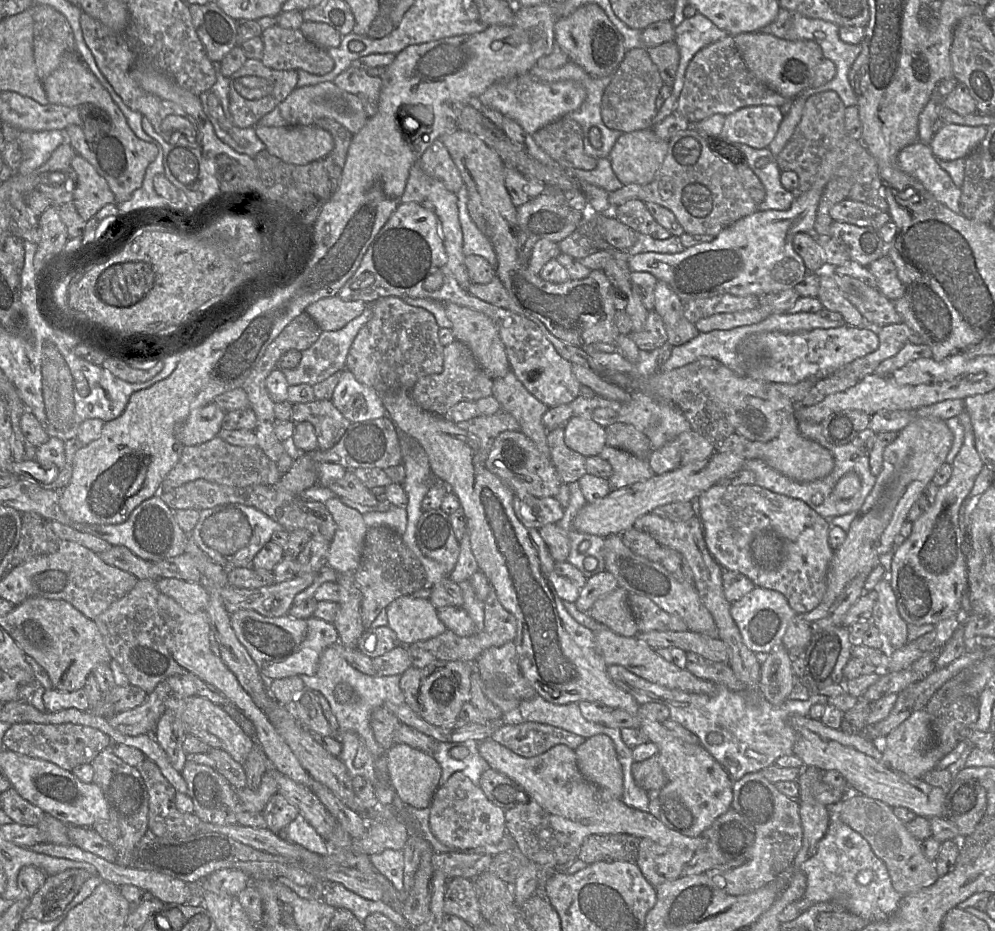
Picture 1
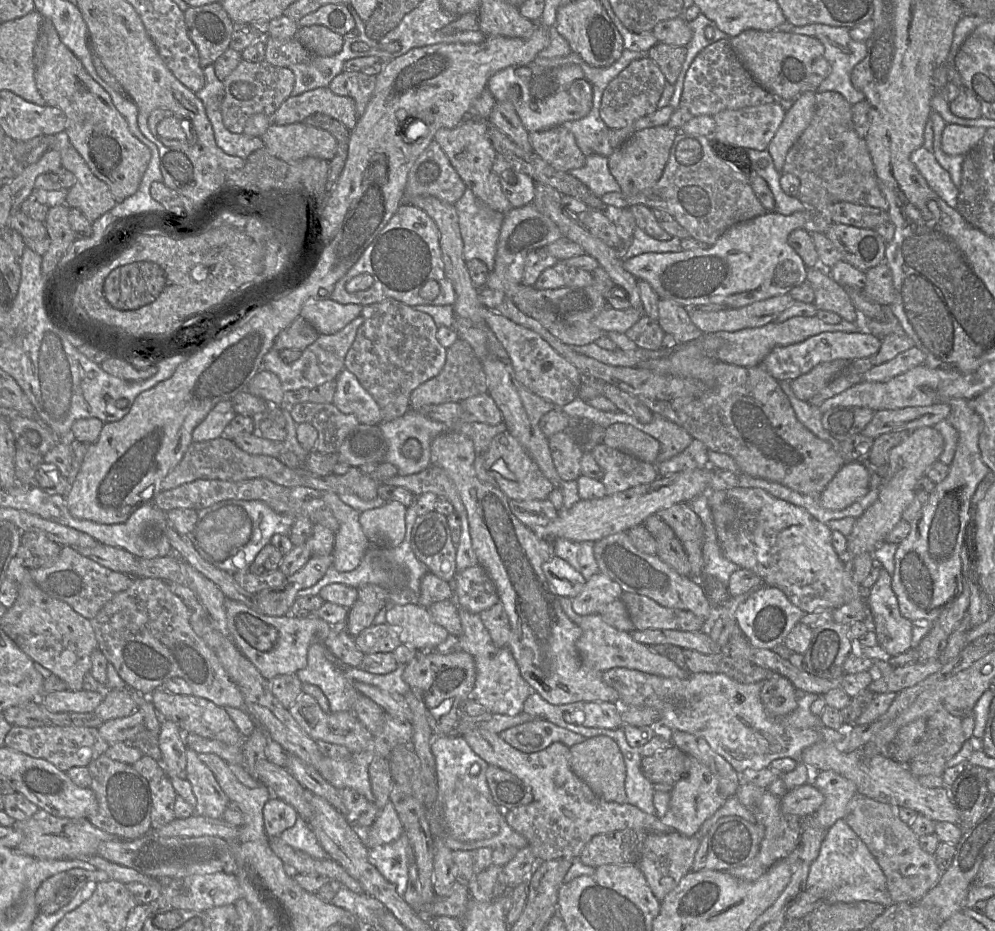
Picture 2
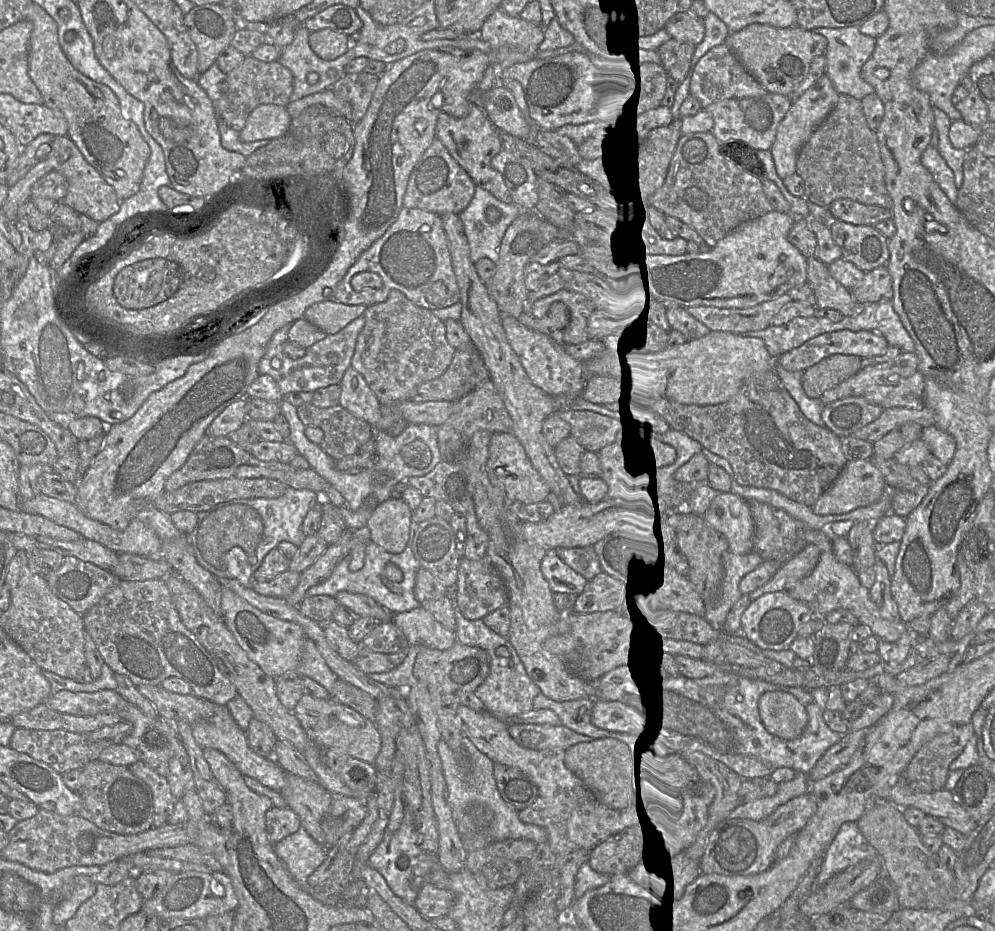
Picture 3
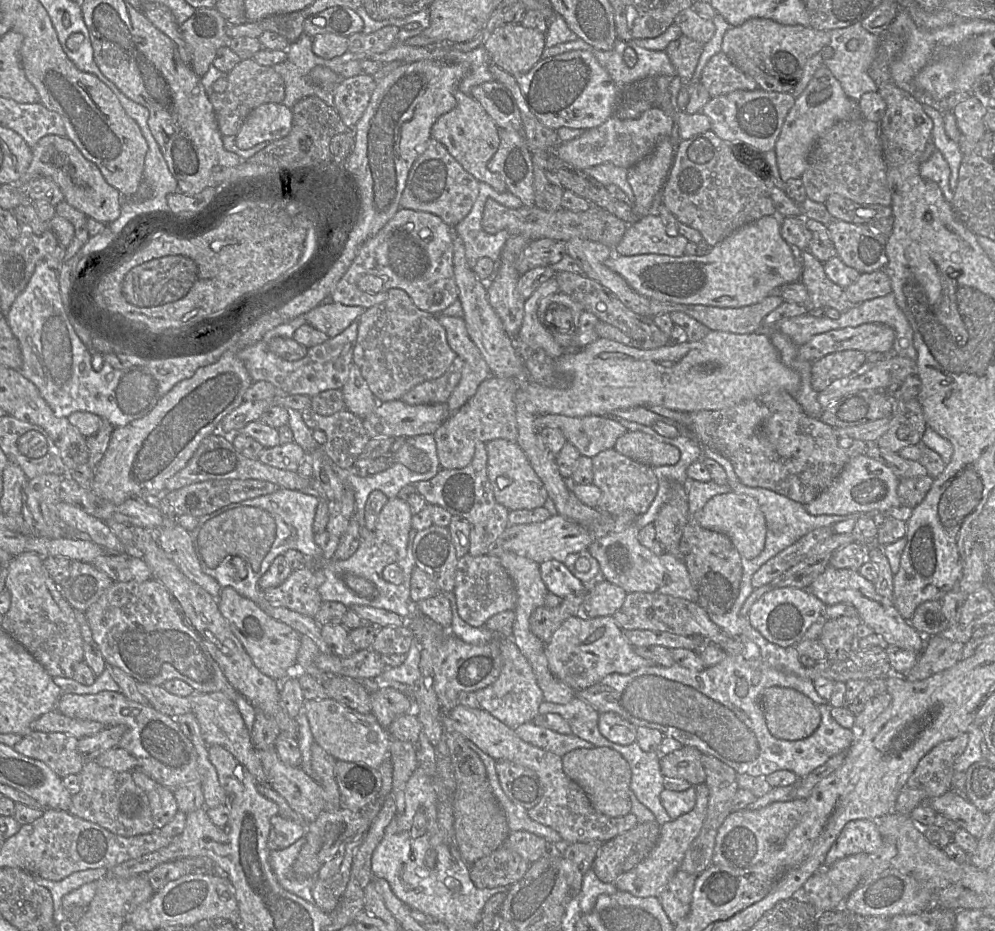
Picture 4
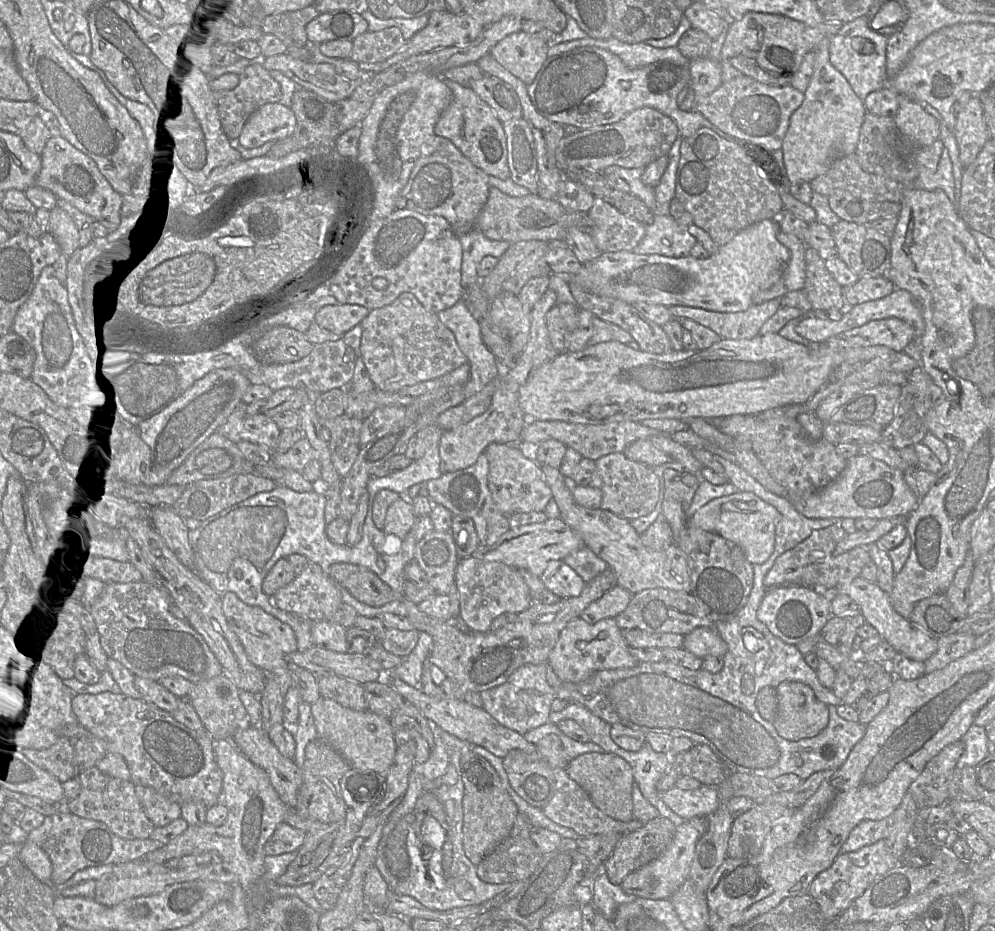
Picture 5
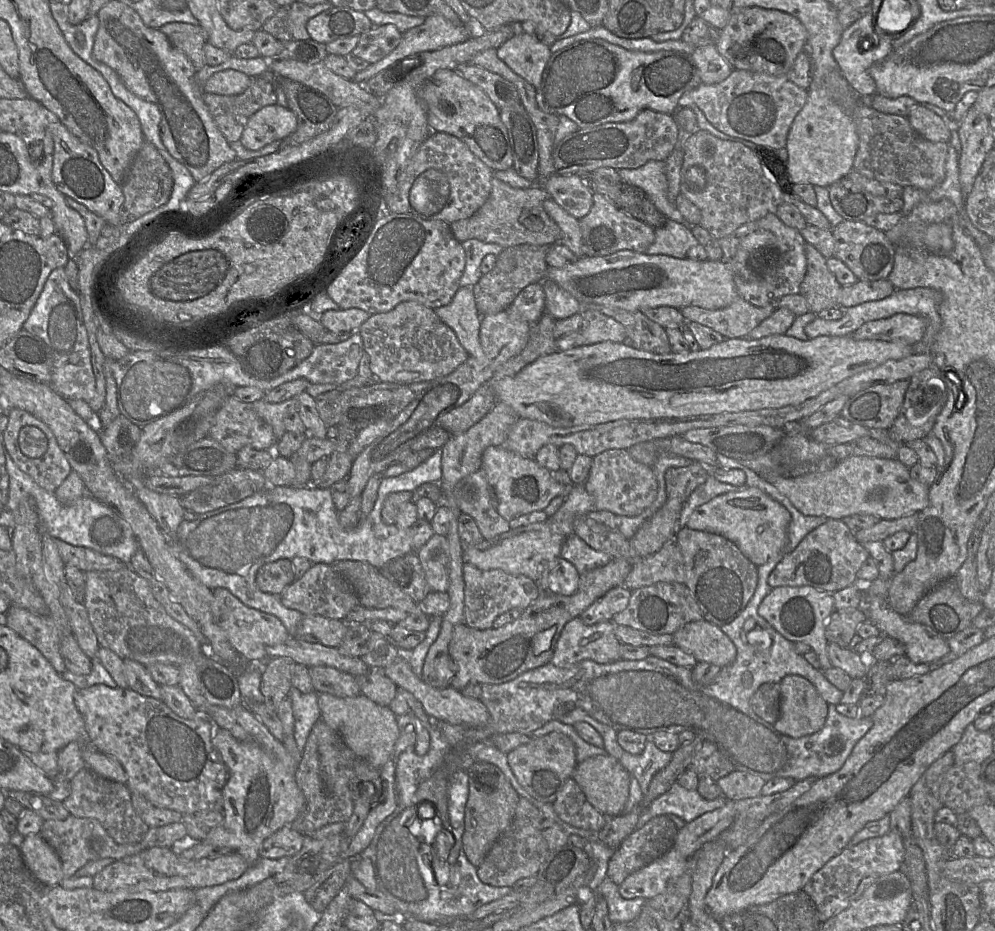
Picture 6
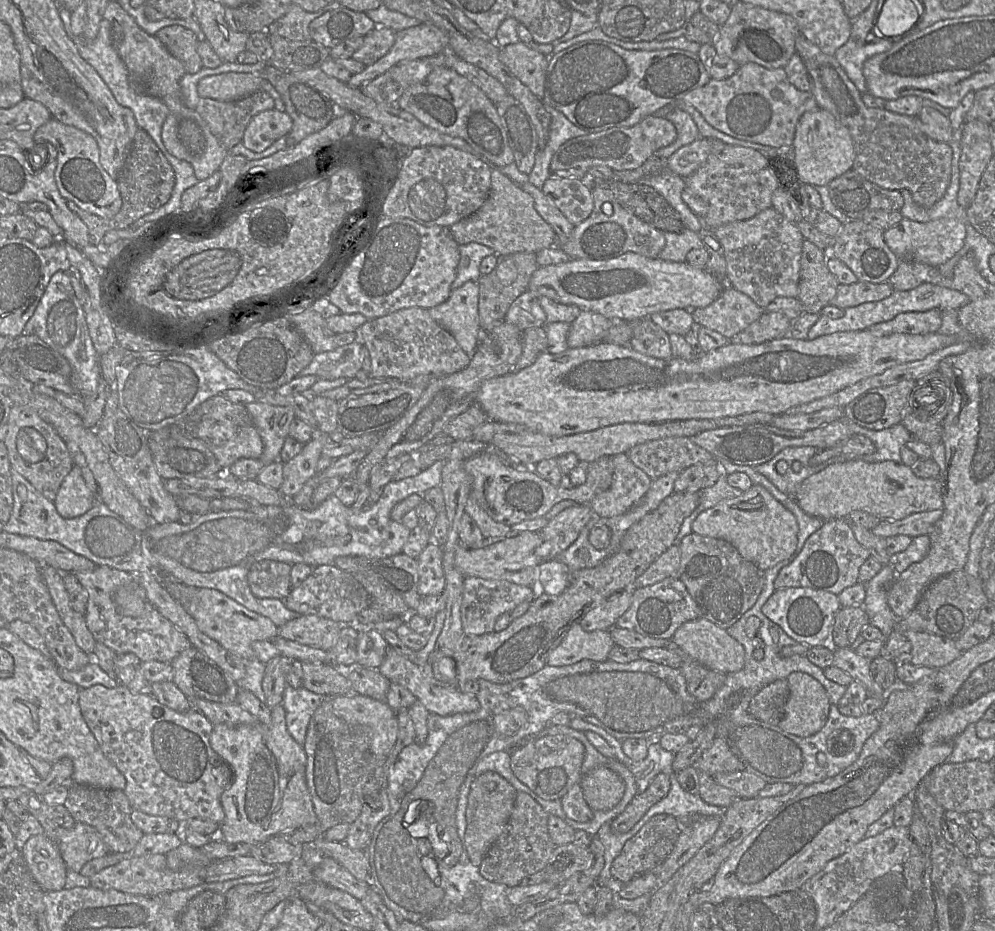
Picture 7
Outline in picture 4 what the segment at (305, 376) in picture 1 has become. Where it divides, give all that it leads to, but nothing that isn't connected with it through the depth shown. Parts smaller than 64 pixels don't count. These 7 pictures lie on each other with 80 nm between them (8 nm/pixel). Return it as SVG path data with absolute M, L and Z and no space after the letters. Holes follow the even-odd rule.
M299 315L269 330L260 341L238 352L238 357L244 362L253 382L268 381L275 386L276 397L274 399L283 399L287 395L295 394L313 397L329 389L341 389L348 379L357 341L358 319L337 336L329 337L325 342L308 348L307 354L300 360L287 361L269 350L268 343L271 339L275 337L292 338L294 332L305 323L307 322L304 315Z

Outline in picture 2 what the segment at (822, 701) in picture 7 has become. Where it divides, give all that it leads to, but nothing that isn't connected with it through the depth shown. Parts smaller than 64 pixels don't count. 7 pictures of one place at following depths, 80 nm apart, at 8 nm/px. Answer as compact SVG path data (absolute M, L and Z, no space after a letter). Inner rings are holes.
M775 673L763 681L760 698L763 707L771 717L782 717L797 707L796 688L784 676Z

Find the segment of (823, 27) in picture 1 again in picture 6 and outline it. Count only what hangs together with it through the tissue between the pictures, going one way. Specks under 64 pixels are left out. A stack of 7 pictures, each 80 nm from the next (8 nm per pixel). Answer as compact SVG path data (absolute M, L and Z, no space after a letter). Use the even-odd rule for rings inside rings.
M870 10L848 26L842 33L839 44L833 49L833 57L849 84L870 104L872 97L877 93L876 83L869 74L872 65L881 62L892 52L892 42L898 37L879 37L874 31L873 15ZM868 41L869 46L864 47Z

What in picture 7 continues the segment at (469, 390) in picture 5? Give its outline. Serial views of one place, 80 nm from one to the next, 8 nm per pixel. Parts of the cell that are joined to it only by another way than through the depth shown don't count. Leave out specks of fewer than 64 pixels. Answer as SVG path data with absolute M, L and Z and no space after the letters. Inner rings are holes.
M468 281L452 290L445 302L428 309L432 319L454 337L469 357L473 355L480 338L478 300L477 281Z

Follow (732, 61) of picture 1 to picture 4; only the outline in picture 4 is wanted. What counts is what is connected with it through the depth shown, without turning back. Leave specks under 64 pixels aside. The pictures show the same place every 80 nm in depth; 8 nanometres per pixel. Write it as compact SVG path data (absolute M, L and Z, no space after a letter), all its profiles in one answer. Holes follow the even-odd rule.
M722 51L709 59L702 70L700 82L705 86L711 98L735 90L759 88L758 84L750 76L739 70Z

